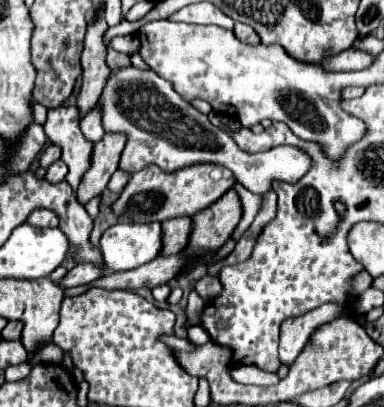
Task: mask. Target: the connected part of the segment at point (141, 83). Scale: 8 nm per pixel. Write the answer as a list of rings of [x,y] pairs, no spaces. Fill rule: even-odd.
[[[133,65],[113,71],[99,103],[103,107],[105,131],[127,135],[119,167],[129,173],[135,173],[151,163],[159,165],[163,171],[177,171],[197,163],[215,163],[231,169],[245,189],[263,195],[273,189],[275,181],[295,183],[311,167],[309,155],[297,147],[283,145],[255,155],[241,151],[227,133],[213,127],[207,115],[181,99],[181,95],[173,91],[171,83],[161,79],[155,71],[141,71]]]

